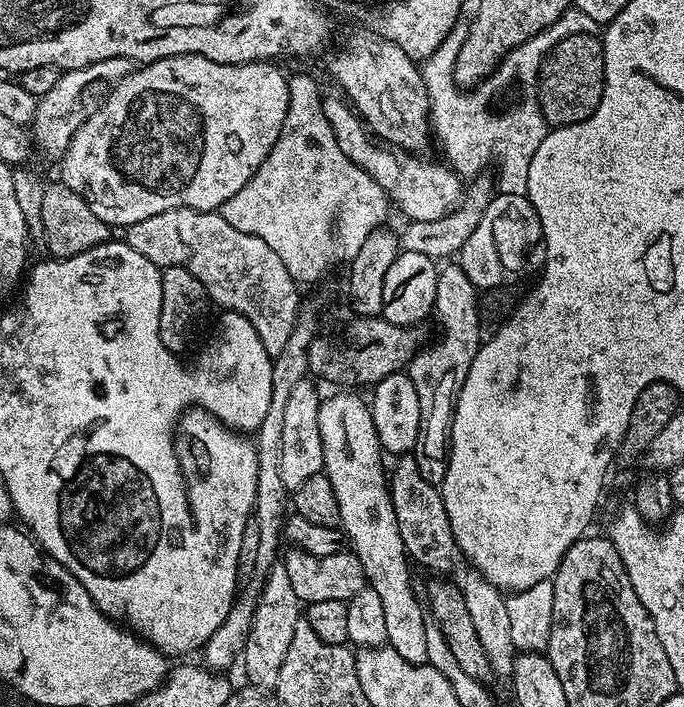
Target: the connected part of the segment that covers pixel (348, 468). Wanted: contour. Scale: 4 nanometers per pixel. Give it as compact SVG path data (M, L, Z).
M336 390L333 396L325 395L320 401L318 430L322 434L323 475L330 478L330 484L334 486L334 496L338 498L341 531L344 532L352 551L362 562L367 585L382 601L388 635L386 644L398 650L398 654L402 654L402 658L406 658L411 664L427 664L426 626L429 621L426 619L426 608L421 597L419 600L412 589L412 572L408 569L410 557L404 550L402 534L398 534L398 518L394 518L394 502L386 483L386 464L384 468L383 460L385 457L382 455L378 430L374 430L372 410L365 397L363 400L355 394L357 393L352 390Z

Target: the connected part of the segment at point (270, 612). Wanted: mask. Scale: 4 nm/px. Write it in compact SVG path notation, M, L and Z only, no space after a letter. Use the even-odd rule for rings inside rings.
M275 566L269 570L260 600L257 602L253 626L249 632L249 640L242 653L244 672L248 675L249 685L265 690L275 689L278 674L282 670L282 662L286 658L286 650L290 650L290 638L294 638L294 630L302 620L302 601L294 594L294 585L290 582L290 574L283 566Z

